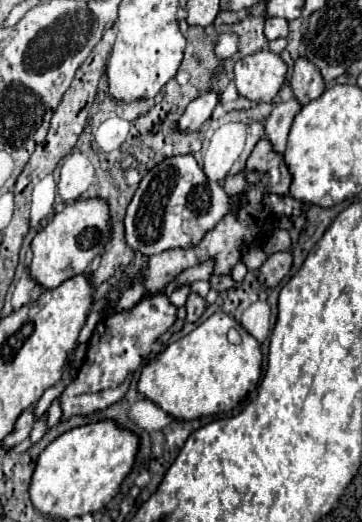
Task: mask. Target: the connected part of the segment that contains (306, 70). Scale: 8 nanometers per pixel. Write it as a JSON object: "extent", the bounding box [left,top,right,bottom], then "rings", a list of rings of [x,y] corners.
{"extent":[291,57,325,105],"rings":[[[301,57],[295,61],[295,67],[293,67],[291,89],[295,99],[301,105],[307,105],[309,101],[317,99],[325,91],[325,81],[321,79],[321,73],[317,71],[317,67],[313,67],[313,63]]]}

